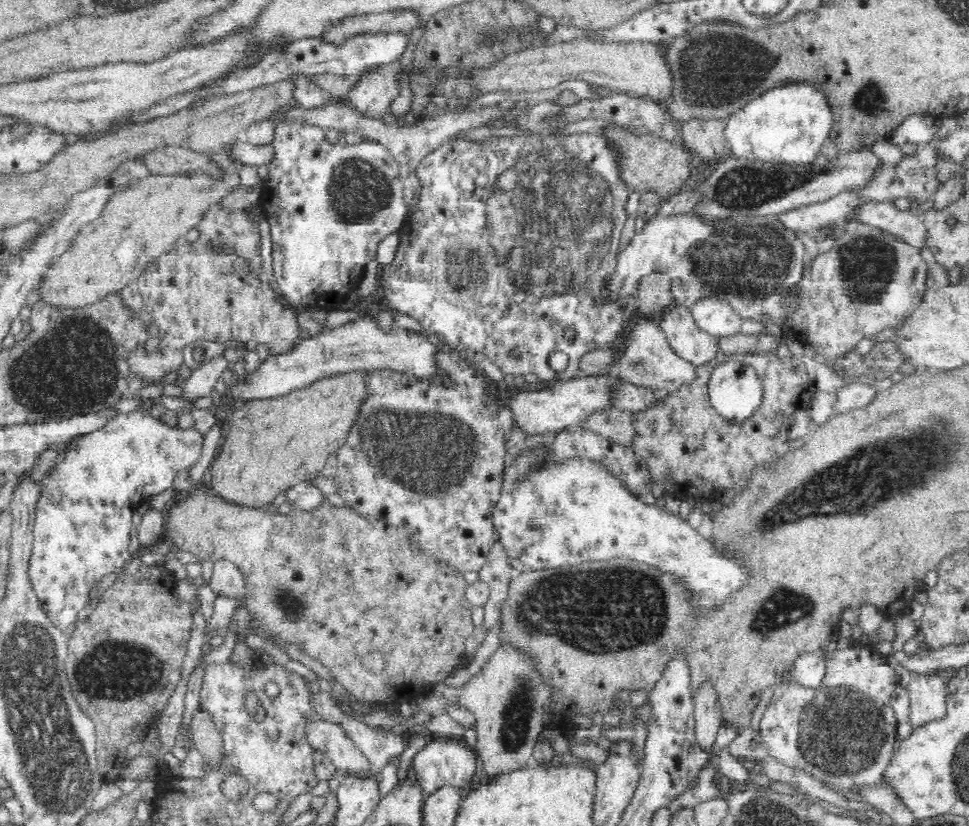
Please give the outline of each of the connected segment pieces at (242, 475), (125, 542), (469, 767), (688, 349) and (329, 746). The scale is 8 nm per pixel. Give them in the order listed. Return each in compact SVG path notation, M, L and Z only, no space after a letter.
M364 369L336 373L330 377L324 377L316 382L310 383L304 388L294 389L288 391L286 394L278 395L277 397L250 399L249 401L244 401L243 403L234 406L232 408L234 412L229 418L229 424L225 427L218 452L214 455L213 461L211 461L208 468L208 471L210 472L209 485L216 489L218 494L222 495L222 497L228 501L246 505L248 508L262 509L269 507L272 500L276 496L283 494L282 492L284 492L286 488L300 482L307 483L307 481L312 480L312 478L318 478L319 475L324 475L324 467L328 455L332 454L332 452L337 452L340 447L346 444L348 434L350 434L352 426L359 420L361 408L365 404L366 398L370 396L370 387L368 387L368 383L366 383L366 376L368 376L368 371L365 371Z
M138 409L135 412L128 412L128 414L124 414L124 412L116 414L115 418L112 418L112 421L109 421L102 430L80 436L72 442L72 446L66 450L66 453L58 456L56 468L40 484L40 498L38 504L36 504L33 554L30 568L28 568L30 582L34 591L36 591L40 608L44 610L45 615L52 621L52 624L56 625L58 630L67 632L70 625L76 622L78 612L88 603L90 590L102 580L102 577L110 573L121 574L124 566L130 561L130 529L132 528L132 515L137 504L140 504L142 498L148 498L150 495L156 495L171 488L174 477L178 472L191 469L200 460L202 446L204 446L204 434L195 427L182 429L176 426L168 426L168 424L152 418L150 412L143 412Z
M435 739L414 756L411 772L428 795L448 784L467 791L476 774L476 758L476 751L471 750L462 739Z
M677 306L666 311L660 322L671 348L695 367L720 354L718 340L703 332L691 316L691 310Z
M318 716L308 719L305 739L314 751L325 752L340 773L353 772L359 778L366 778L372 772L369 761L340 724Z

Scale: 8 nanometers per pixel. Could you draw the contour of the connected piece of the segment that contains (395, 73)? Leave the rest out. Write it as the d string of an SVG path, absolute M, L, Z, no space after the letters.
M398 60L389 63L380 63L371 67L365 74L360 75L360 80L355 82L347 92L345 98L348 99L354 108L362 115L368 115L372 118L381 118L381 116L390 109L391 102L398 97L401 83L401 67Z

